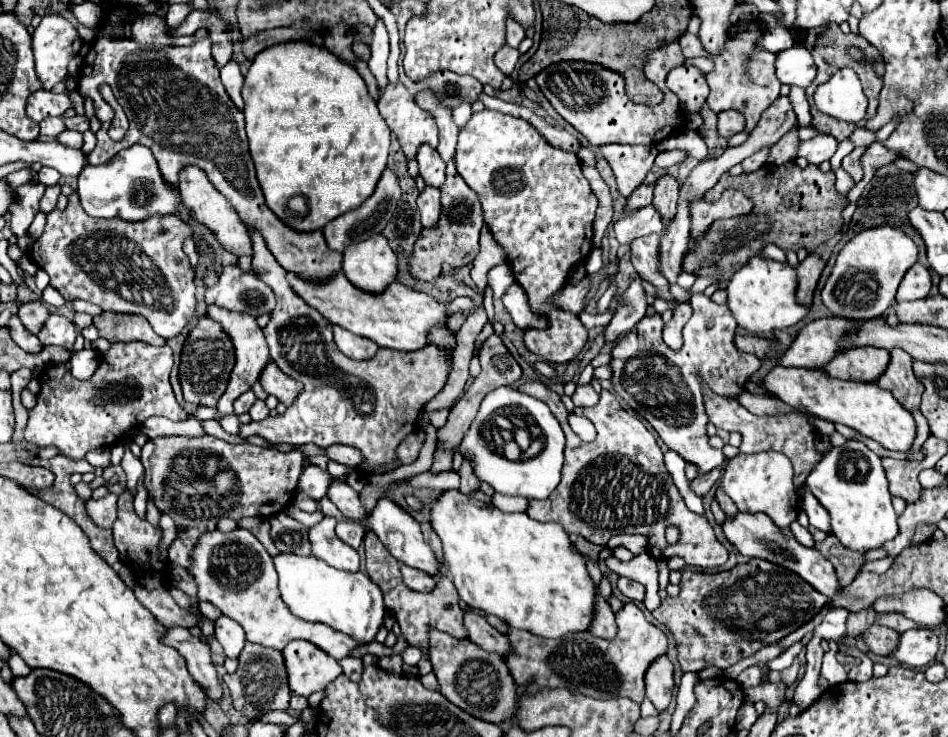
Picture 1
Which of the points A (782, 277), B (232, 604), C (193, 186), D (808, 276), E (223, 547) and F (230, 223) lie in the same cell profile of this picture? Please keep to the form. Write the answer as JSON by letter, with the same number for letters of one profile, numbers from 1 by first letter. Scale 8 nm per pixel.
{"A":1,"B":2,"C":3,"D":4,"E":2,"F":3}

